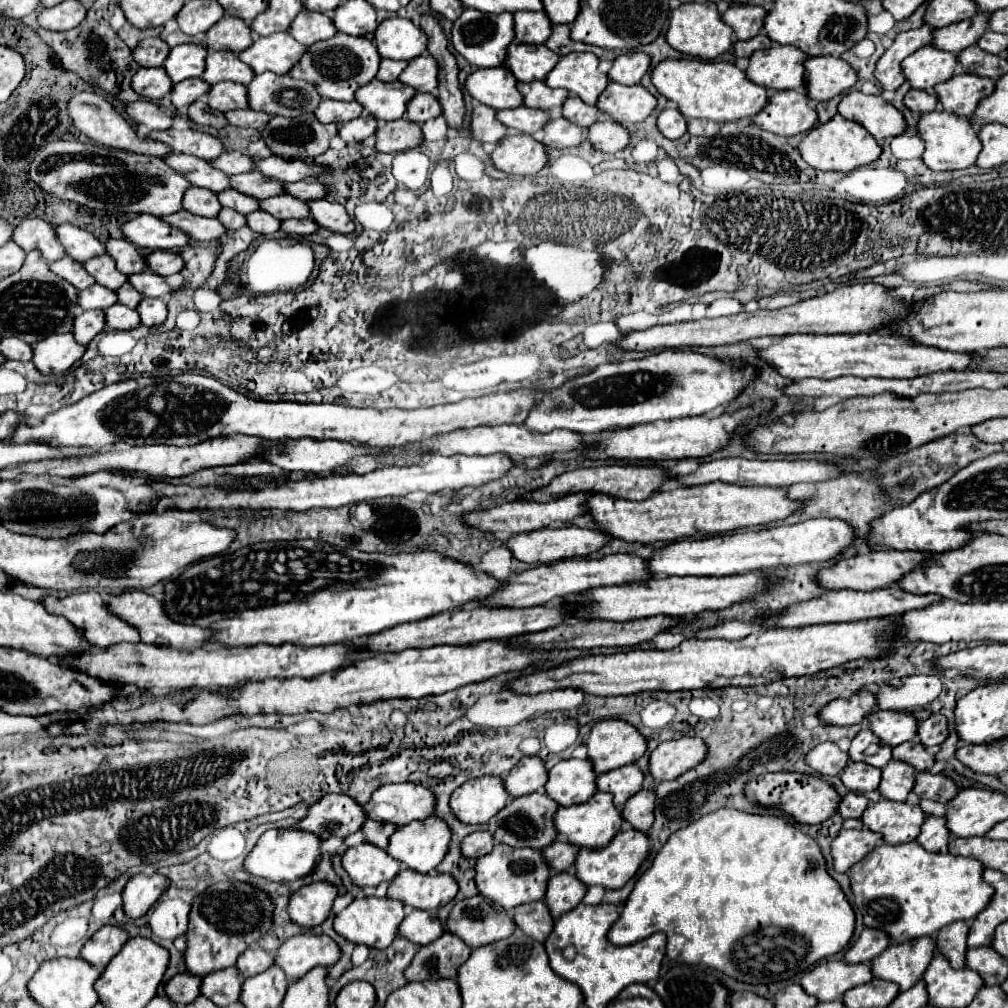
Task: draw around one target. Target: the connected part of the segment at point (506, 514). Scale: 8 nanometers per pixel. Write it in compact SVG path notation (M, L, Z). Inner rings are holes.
M575 493L575 495L567 495L559 501L551 501L551 503L535 503L535 501L513 501L513 503L505 503L499 507L493 507L491 511L471 511L471 515L467 515L467 519L463 519L469 527L475 527L479 531L487 531L487 533L497 533L497 535L515 535L515 533L525 533L525 531L535 531L535 529L543 529L547 525L551 525L553 521L569 521L575 515L583 515L583 503L589 497L589 493Z

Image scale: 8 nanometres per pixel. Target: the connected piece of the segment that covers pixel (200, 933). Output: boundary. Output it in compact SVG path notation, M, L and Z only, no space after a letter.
M221 881L207 887L195 901L189 915L185 967L191 975L209 975L237 963L237 957L273 929L275 903L271 895L251 883Z

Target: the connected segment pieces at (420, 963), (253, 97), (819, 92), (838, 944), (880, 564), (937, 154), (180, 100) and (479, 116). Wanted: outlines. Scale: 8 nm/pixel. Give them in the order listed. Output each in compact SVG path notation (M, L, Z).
M445 931L437 941L429 943L429 945L423 945L419 947L415 959L411 961L411 965L405 969L405 977L409 981L435 981L437 977L439 979L455 979L457 973L459 973L459 967L469 959L473 949L469 949L457 935L451 935L449 931Z
M261 73L247 85L249 89L249 109L265 111L269 115L283 117L299 117L305 113L313 113L321 103L321 95L311 87L311 83L303 83L303 79L291 79L289 75Z
M809 57L805 61L807 95L815 101L829 101L857 83L857 71L841 57Z
M719 809L719 811L713 811L711 815L705 815L703 819L695 821L695 823L691 823L691 827L683 827L683 829L675 831L675 835L671 835L671 839L663 845L663 849L653 859L653 865L637 879L635 889L631 891L631 895L627 897L627 901L621 909L619 921L611 927L609 941L615 945L631 945L641 939L647 939L651 933L657 933L657 931L667 933L667 957L671 961L679 961L679 963L687 963L687 965L701 963L701 965L719 969L737 981L745 981L745 983L753 983L753 985L779 983L779 981L799 979L799 975L803 975L805 969L809 969L817 961L843 951L849 945L853 931L855 931L855 911L853 911L851 903L847 901L847 897L843 895L841 885L827 873L825 857L821 853L819 843L813 837L809 837L803 831L799 831L797 827L793 827L785 817L753 815L753 813L743 813L743 811L735 811L735 809Z
M869 551L865 555L855 555L851 559L839 559L835 565L819 571L819 583L827 589L857 589L857 591L875 591L883 587L891 587L895 581L903 577L903 573L917 567L927 553L919 551Z
M947 111L923 113L919 123L917 123L917 131L921 133L921 139L927 145L925 153L923 153L923 161L933 171L971 167L975 163L977 155L979 155L979 149L981 149L979 135L977 135L977 131L973 129L973 125L971 125L971 121L967 117L951 115Z
M185 79L183 83L175 83L171 91L171 101L175 107L191 105L195 99L203 97L205 91L209 91L211 85L203 83L203 79Z
M475 105L471 119L471 135L483 143L499 143L507 135L507 127L495 119L493 107Z

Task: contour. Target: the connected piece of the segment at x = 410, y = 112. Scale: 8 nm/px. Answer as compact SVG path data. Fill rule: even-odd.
M415 93L415 97L407 103L407 119L415 123L425 123L429 119L439 117L439 99L431 93Z

